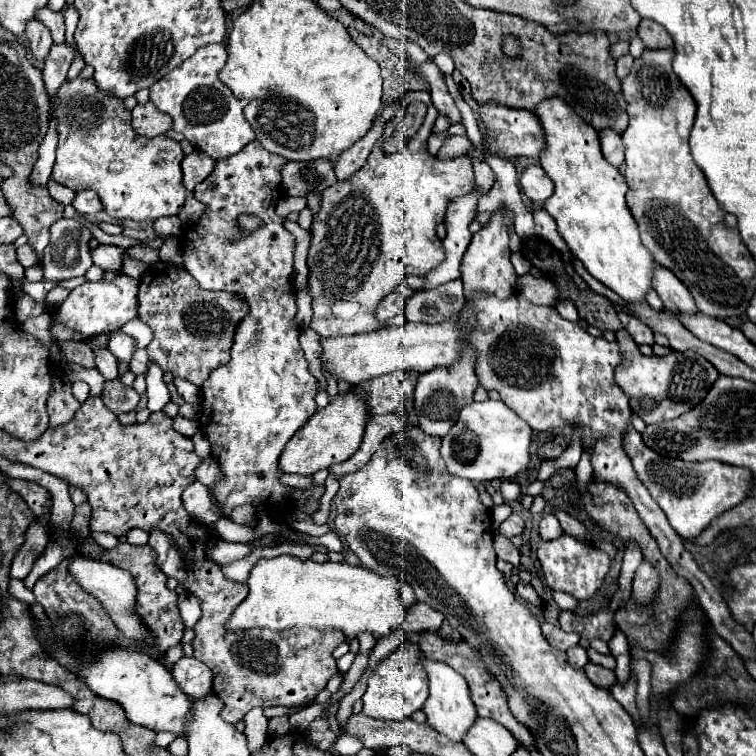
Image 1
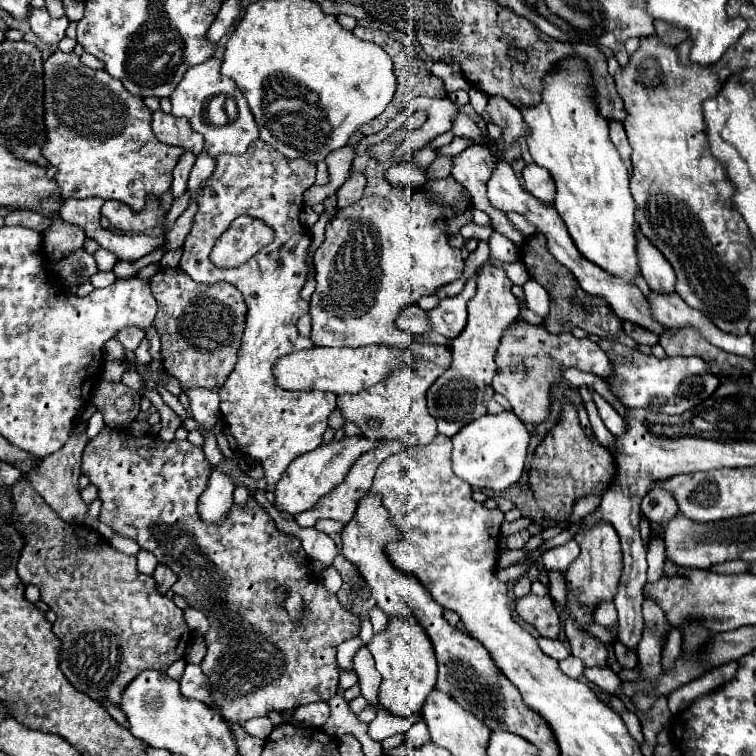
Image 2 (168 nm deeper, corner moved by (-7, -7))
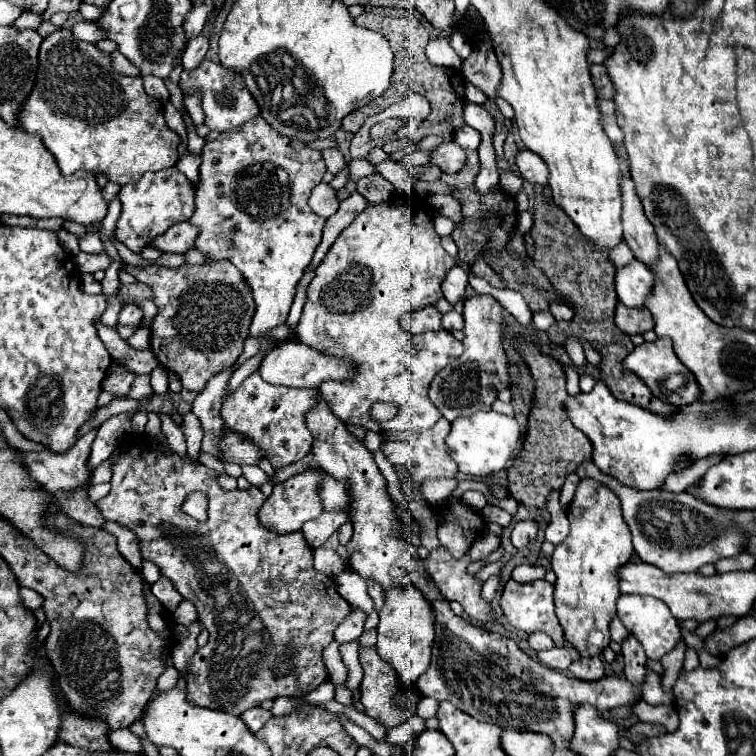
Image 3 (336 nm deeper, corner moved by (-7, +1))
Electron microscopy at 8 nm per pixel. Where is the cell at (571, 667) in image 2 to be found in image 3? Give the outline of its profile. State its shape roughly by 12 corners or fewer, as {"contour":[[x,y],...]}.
{"contour":[[550,648],[538,652],[538,660],[554,670],[572,664],[570,652]]}

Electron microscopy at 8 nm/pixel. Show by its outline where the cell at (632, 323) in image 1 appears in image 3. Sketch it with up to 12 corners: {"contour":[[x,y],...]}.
{"contour":[[616,306],[616,326],[626,334],[654,328],[644,308]]}

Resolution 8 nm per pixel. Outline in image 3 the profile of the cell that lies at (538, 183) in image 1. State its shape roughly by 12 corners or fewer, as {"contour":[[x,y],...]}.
{"contour":[[530,150],[516,154],[516,166],[532,184],[548,182],[548,168]]}

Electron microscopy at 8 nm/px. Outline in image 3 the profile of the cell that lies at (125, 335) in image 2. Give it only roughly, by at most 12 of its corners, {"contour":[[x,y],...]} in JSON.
{"contour":[[124,304],[118,322],[138,326],[142,310],[134,304]]}

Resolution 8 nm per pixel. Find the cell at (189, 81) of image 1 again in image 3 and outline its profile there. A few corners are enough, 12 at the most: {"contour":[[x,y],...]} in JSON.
{"contour":[[204,60],[182,72],[200,90],[206,126],[232,130],[260,108],[244,78]]}

